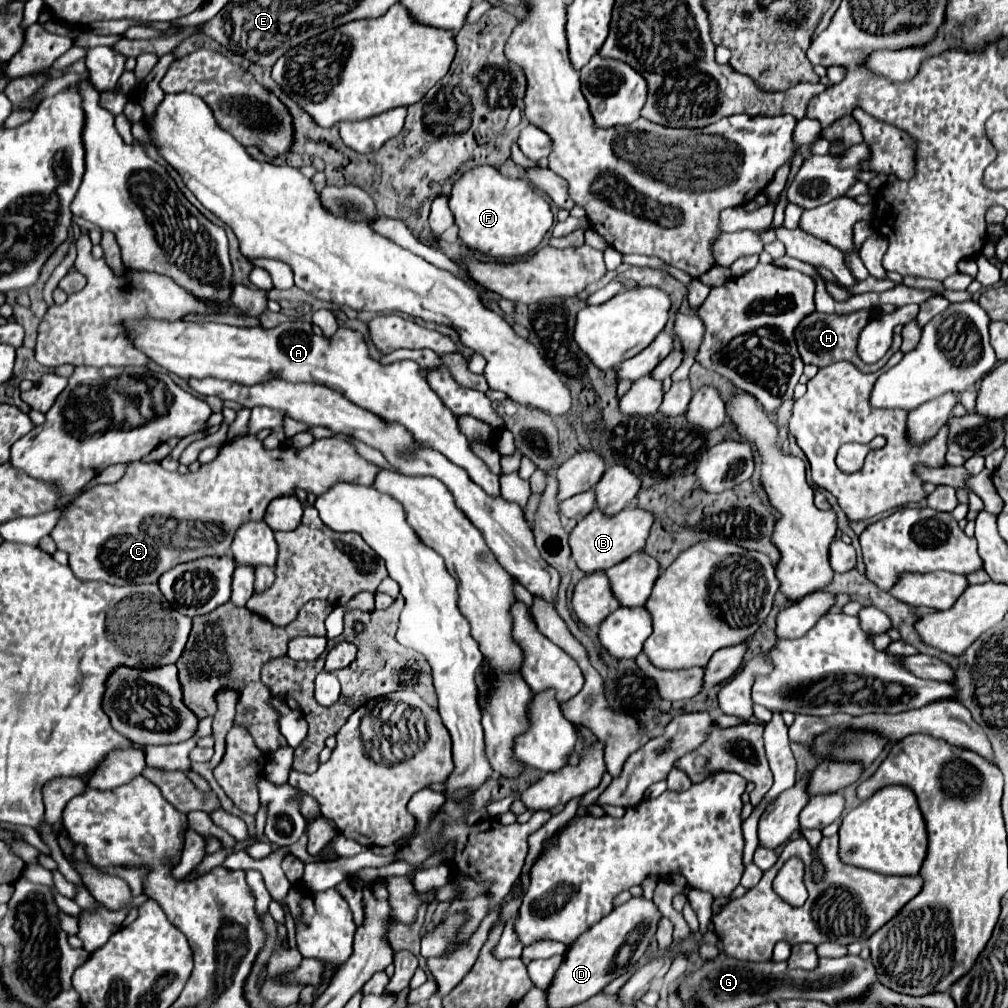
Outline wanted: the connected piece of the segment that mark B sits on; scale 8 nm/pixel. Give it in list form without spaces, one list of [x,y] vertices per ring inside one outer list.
[[[598,509],[588,513],[582,521],[576,523],[572,529],[568,543],[572,551],[572,559],[576,561],[578,569],[584,573],[596,573],[596,571],[606,571],[612,565],[624,561],[632,553],[642,551],[646,543],[646,535],[650,533],[654,517],[642,509],[624,509],[614,517],[602,515]]]

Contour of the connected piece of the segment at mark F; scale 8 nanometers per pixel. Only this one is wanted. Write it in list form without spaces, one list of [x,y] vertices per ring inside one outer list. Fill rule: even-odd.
[[[474,167],[466,175],[462,175],[462,179],[458,179],[458,183],[452,189],[448,205],[454,213],[456,225],[460,229],[460,233],[458,233],[460,241],[470,251],[478,251],[478,253],[488,255],[490,259],[498,259],[498,261],[526,257],[530,251],[534,251],[542,243],[546,231],[552,227],[552,211],[550,211],[548,201],[542,195],[538,195],[538,191],[532,189],[528,181],[506,179],[494,167]]]

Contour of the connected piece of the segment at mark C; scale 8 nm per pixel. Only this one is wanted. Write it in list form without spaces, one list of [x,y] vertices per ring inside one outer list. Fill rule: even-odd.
[[[244,435],[224,443],[218,457],[200,465],[196,473],[170,473],[164,471],[160,463],[130,463],[120,481],[84,489],[70,507],[66,507],[50,535],[56,541],[56,547],[68,553],[68,565],[80,581],[106,581],[120,587],[156,583],[162,573],[178,563],[194,561],[206,555],[226,555],[238,527],[248,521],[262,521],[272,499],[294,495],[296,489],[304,489],[306,493],[320,497],[336,483],[372,485],[374,471],[378,471],[378,467],[360,457],[356,449],[342,439],[316,439],[304,449],[296,449],[292,445],[264,449],[264,443],[256,435]]]

